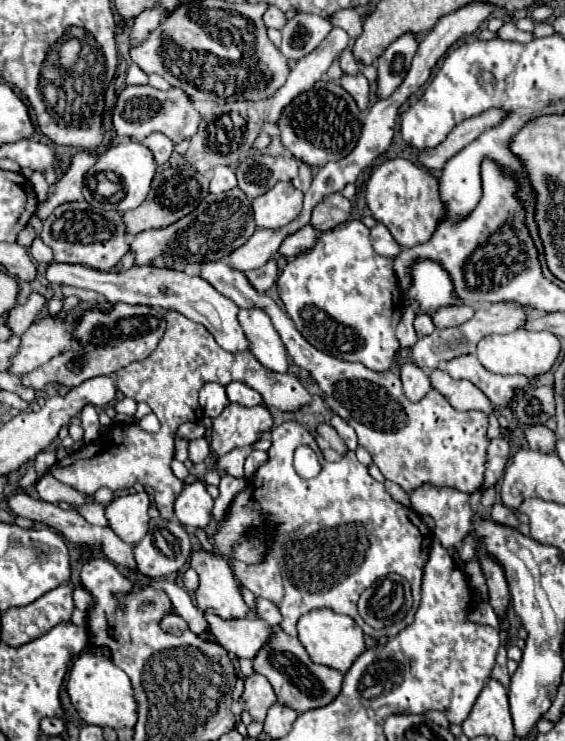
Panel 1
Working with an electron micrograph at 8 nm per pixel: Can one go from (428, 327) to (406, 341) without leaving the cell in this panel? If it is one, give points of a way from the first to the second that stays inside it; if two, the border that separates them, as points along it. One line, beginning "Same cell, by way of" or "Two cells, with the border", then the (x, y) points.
Two cells, with the border (418, 311), (418, 315), (415, 317), (414, 326), (415, 331), (417, 332), (417, 335), (420, 338)

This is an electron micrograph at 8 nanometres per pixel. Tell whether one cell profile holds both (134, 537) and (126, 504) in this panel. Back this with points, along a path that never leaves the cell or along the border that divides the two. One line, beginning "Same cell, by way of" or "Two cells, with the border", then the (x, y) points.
Same cell, by way of (134, 521)

